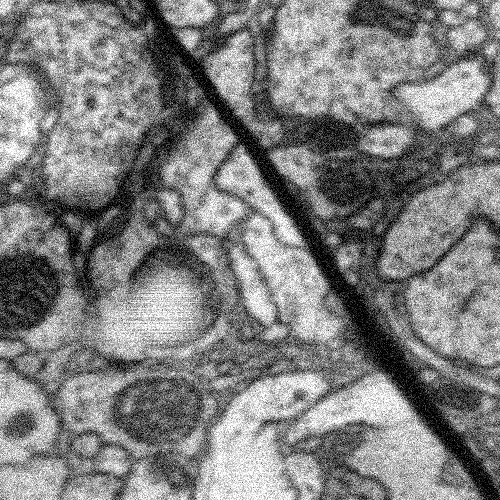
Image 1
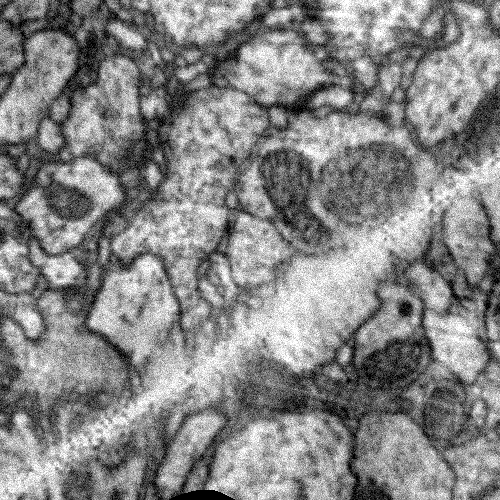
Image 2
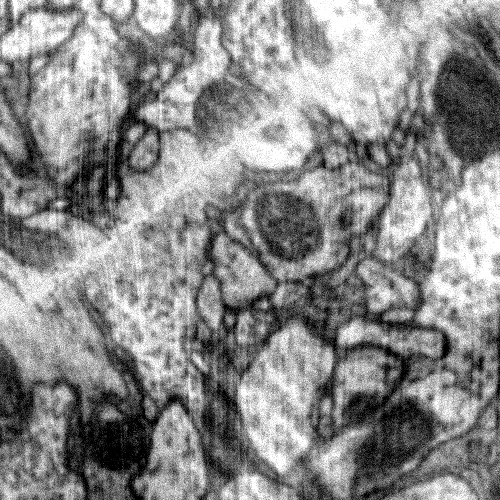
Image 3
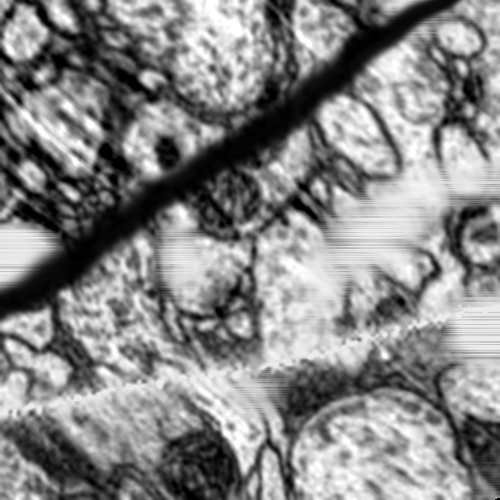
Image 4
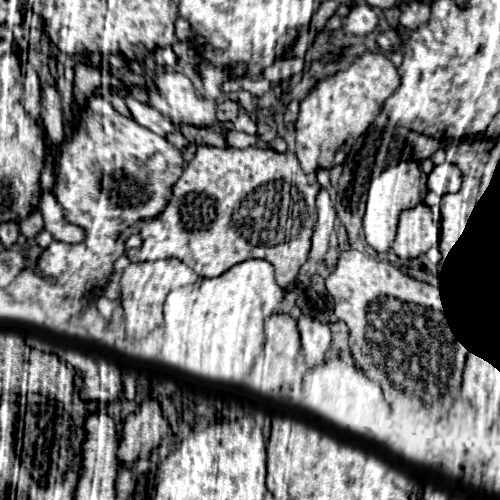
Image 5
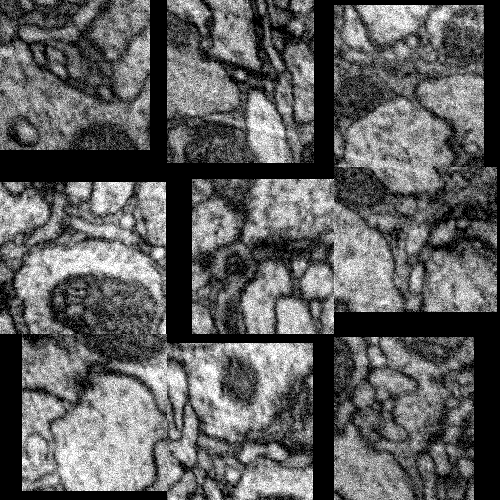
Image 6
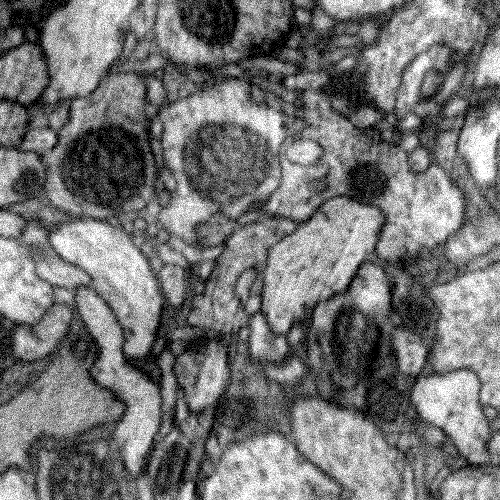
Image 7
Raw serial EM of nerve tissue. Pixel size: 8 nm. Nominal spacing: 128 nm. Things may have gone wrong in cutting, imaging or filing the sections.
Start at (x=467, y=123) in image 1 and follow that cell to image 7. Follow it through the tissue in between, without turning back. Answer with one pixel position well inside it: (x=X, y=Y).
(x=433, y=435)

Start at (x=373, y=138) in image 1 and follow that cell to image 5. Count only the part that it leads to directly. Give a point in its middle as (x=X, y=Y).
(x=316, y=340)

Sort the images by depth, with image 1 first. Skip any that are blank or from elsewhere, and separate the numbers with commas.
1, 7, 6, 5, 2, 4, 3

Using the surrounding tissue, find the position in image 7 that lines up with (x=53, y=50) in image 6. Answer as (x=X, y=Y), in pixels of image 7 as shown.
(x=348, y=96)

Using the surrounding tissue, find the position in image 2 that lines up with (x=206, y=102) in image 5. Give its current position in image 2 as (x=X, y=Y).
(x=315, y=57)

